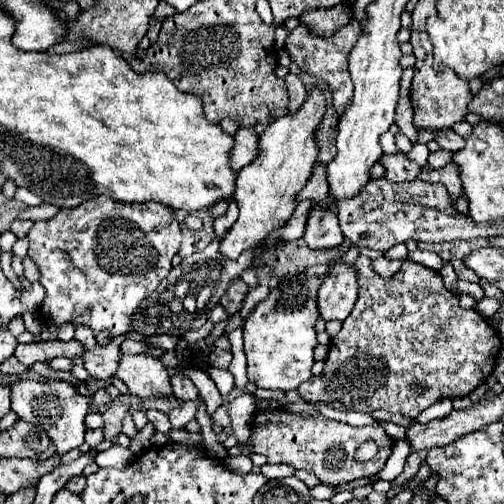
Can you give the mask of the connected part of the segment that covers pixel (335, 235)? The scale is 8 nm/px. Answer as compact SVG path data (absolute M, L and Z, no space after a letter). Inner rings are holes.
M316 203L306 221L306 233L304 241L310 249L324 249L324 247L338 247L344 241L344 235L340 231L338 215L328 207Z

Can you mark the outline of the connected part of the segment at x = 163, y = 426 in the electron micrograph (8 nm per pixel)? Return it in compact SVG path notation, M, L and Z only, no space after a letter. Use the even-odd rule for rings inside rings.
M149 409L146 412L146 416L148 421L153 423L156 430L167 436L169 435L169 432L171 430L171 424L168 415L156 409Z

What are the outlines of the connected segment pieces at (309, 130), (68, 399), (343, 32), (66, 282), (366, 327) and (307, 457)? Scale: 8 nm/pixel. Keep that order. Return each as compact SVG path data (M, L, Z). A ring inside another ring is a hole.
M312 89L306 95L306 101L302 109L294 115L284 115L276 119L262 135L260 135L260 155L240 169L236 179L236 203L240 209L238 221L232 225L232 229L222 239L220 251L236 259L244 249L262 245L272 229L280 227L288 221L292 215L292 209L296 207L296 193L306 185L308 177L312 175L312 165L318 155L318 147L314 143L314 129L320 123L324 115L324 95L320 89Z
M18 379L10 383L12 387L12 409L24 421L38 421L38 427L46 429L54 441L56 453L66 453L84 443L84 417L88 413L88 397L80 395L72 383L62 379L52 381L28 381Z
M354 19L348 25L340 27L336 33L332 33L330 37L314 35L304 23L300 23L286 37L286 51L292 59L292 63L296 63L304 73L318 77L318 79L324 79L324 83L332 89L332 105L334 105L334 111L336 111L336 119L342 117L342 113L348 109L348 105L352 101L354 85L352 85L352 79L350 79L350 71L348 71L348 55L350 55L354 43L358 43L360 35L362 35L360 21Z
M100 195L74 209L60 207L48 221L36 221L28 233L28 241L28 257L38 265L40 283L46 289L46 299L40 305L44 321L52 325L88 325L94 333L108 329L116 337L130 331L130 315L170 273L172 257L180 247L180 225L172 209L162 203L120 203Z
M360 255L354 265L360 271L360 289L354 313L344 319L340 333L332 337L322 375L312 377L308 383L298 387L298 393L306 401L322 401L340 411L370 413L374 409L384 409L416 419L418 413L434 401L466 397L490 377L502 347L500 335L484 315L460 307L458 295L444 287L438 271L406 259L392 279L382 279L368 269L368 257ZM414 383L424 383L428 391L416 395L412 391Z
M266 409L258 411L252 423L252 435L250 435L250 451L266 455L268 463L288 463L296 469L312 471L322 483L336 485L336 483L348 483L362 477L372 477L382 471L386 465L386 459L392 451L392 437L380 427L380 425L368 425L368 427L352 427L348 423L328 421L322 415L300 415L300 413L288 413L286 409ZM364 441L378 443L378 455L372 461L356 461L354 453L358 445Z

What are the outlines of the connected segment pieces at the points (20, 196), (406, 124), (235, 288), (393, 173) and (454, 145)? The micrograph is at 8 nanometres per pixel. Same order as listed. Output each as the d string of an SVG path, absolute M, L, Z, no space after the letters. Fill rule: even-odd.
M20 187L16 189L16 195L14 195L14 199L16 199L16 201L22 201L22 203L24 203L24 205L28 205L28 207L30 207L30 205L40 205L40 203L42 203L38 195L30 193L28 189L20 189Z
M413 68L406 69L402 73L398 105L395 114L395 124L414 144L417 142L418 131L413 124L413 111L409 99L409 91L413 76Z
M234 279L234 281L228 285L228 291L226 291L224 297L220 299L220 305L228 311L228 315L234 315L234 313L240 311L246 289L248 289L248 287L246 287L246 283L244 283L242 279Z
M402 151L392 153L392 155L384 153L378 159L378 163L386 169L386 179L394 181L394 183L410 181L410 179L416 179L420 175L420 167L414 161L410 161L406 157L406 153L402 153Z
M428 129L430 133L434 133L434 141L440 145L440 149L446 149L446 151L458 151L460 147L464 147L464 139L460 135L456 135L452 129Z

